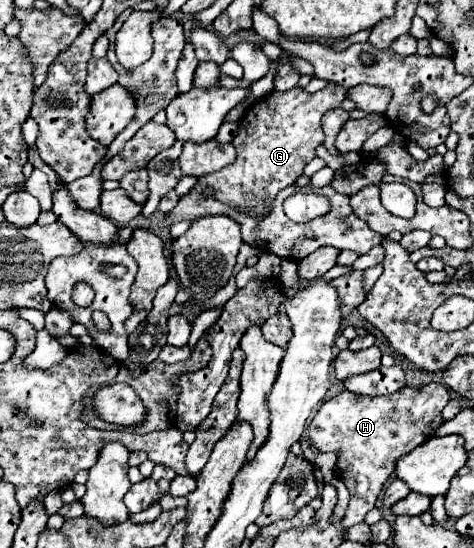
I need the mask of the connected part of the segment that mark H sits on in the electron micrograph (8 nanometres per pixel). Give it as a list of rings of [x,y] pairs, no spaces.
[[[431,382],[419,388],[403,386],[391,396],[361,396],[343,390],[323,402],[307,428],[307,436],[319,452],[337,454],[335,472],[351,492],[349,508],[343,516],[343,528],[363,522],[365,514],[375,508],[383,484],[393,472],[395,460],[429,440],[435,434],[433,422],[439,422],[439,426],[445,422],[441,410],[449,402],[449,396],[451,390],[447,386]]]

